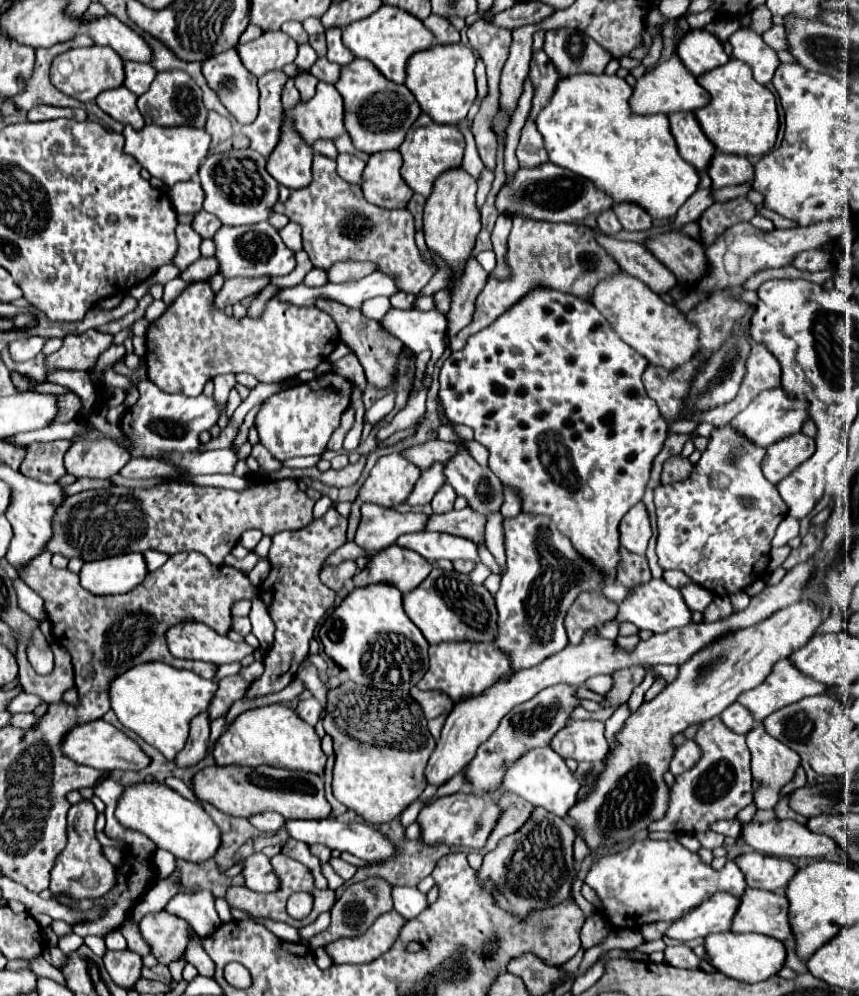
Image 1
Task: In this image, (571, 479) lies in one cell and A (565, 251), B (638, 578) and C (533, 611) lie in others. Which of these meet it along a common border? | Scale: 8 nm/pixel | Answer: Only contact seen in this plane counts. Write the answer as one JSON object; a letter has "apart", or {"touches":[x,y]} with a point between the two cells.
{"A":{"touches":[516,304]},"B":{"touches":[619,563]},"C":{"touches":[569,542]}}

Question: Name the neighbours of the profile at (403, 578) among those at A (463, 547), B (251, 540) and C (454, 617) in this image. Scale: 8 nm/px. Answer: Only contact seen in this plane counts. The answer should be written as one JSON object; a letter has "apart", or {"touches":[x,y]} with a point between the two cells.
{"A":{"touches":[415,551]},"B":"apart","C":{"touches":[421,581]}}

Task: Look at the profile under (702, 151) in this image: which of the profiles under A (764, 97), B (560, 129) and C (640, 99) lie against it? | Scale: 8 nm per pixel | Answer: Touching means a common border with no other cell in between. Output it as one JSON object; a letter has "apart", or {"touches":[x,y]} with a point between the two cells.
{"A":{"touches":[703,131]},"B":{"touches":[677,146]},"C":{"touches":[680,111]}}

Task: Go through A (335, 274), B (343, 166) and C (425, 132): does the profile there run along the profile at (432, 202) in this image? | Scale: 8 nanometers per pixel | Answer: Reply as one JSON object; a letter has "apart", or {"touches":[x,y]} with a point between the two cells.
{"A":"apart","B":"apart","C":{"touches":[440,175]}}

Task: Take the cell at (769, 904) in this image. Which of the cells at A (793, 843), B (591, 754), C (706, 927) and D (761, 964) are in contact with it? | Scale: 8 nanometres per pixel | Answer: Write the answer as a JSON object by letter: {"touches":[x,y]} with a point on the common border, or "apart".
{"A":"apart","B":"apart","C":{"touches":[734,914]},"D":{"touches":[758,933]}}

